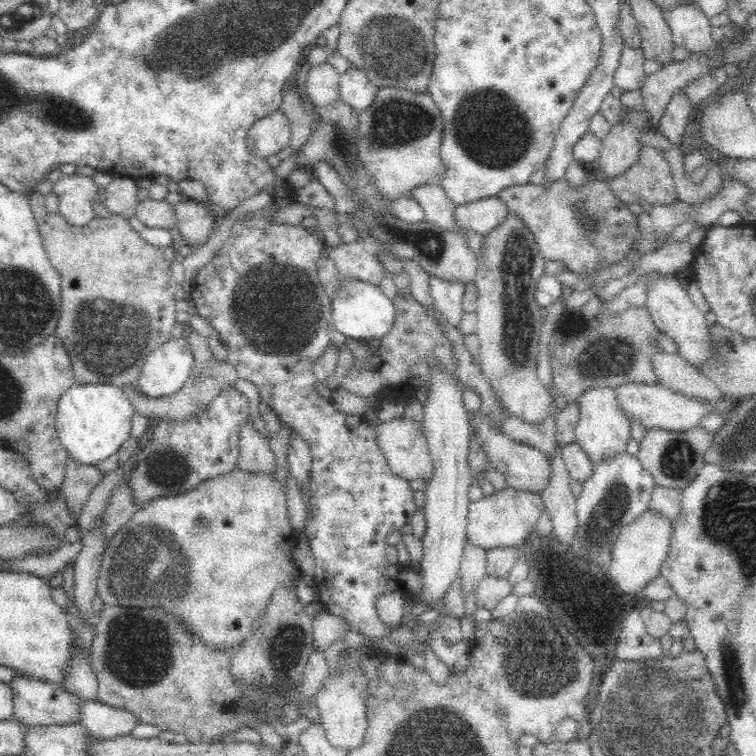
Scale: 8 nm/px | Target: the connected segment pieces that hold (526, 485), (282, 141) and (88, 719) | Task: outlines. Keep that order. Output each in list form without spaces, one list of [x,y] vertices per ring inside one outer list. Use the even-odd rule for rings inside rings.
[[[469,413],[469,421],[472,431],[476,428],[480,433],[484,454],[489,459],[488,465],[498,469],[505,476],[508,486],[515,491],[542,496],[552,476],[551,462],[546,459],[546,456],[536,448],[532,448],[530,444],[508,438],[504,433],[492,427],[486,419],[480,417],[479,413]]]
[[[280,106],[260,116],[249,128],[247,145],[259,156],[267,157],[288,146],[290,135],[291,124],[288,115]]]
[[[84,701],[84,718],[81,722],[90,735],[101,740],[131,735],[139,724],[136,716],[124,708],[116,708],[98,701]]]

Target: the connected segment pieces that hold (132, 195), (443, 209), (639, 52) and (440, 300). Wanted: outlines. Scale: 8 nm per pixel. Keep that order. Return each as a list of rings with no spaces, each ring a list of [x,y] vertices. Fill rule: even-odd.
[[[116,177],[106,187],[100,188],[100,198],[109,215],[120,215],[128,220],[136,216],[139,200],[137,191],[141,183],[130,177]]]
[[[436,181],[416,186],[409,195],[420,204],[427,221],[436,223],[446,230],[457,230],[453,222],[453,213],[457,207],[448,201],[444,190]]]
[[[624,44],[620,54],[619,64],[614,72],[613,84],[624,92],[641,88],[646,74],[644,73],[644,51],[641,47],[634,48]]]
[[[427,272],[426,279],[436,307],[452,325],[457,326],[463,316],[462,301],[466,282],[461,278],[444,278]]]

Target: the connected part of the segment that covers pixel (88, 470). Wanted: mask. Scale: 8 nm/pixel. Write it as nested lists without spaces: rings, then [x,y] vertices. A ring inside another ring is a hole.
[[[69,456],[67,459],[61,489],[65,500],[67,500],[67,507],[76,516],[79,516],[82,504],[86,503],[92,488],[103,475],[104,473],[100,472],[96,467],[86,466],[74,457]]]

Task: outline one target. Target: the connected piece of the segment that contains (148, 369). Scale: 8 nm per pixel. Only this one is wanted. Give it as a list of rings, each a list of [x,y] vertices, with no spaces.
[[[186,339],[162,343],[144,359],[134,388],[148,398],[172,396],[190,378],[194,360]]]

